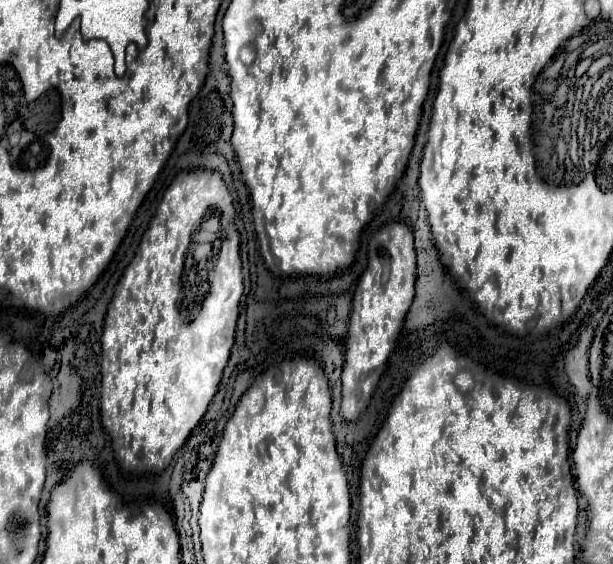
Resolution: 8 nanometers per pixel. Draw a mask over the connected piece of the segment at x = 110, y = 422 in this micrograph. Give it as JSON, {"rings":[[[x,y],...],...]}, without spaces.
{"rings":[[[190,168],[176,174],[114,290],[102,332],[100,412],[124,470],[162,472],[200,424],[218,390],[234,344],[238,304],[244,292],[234,212],[234,200],[218,172]]]}

